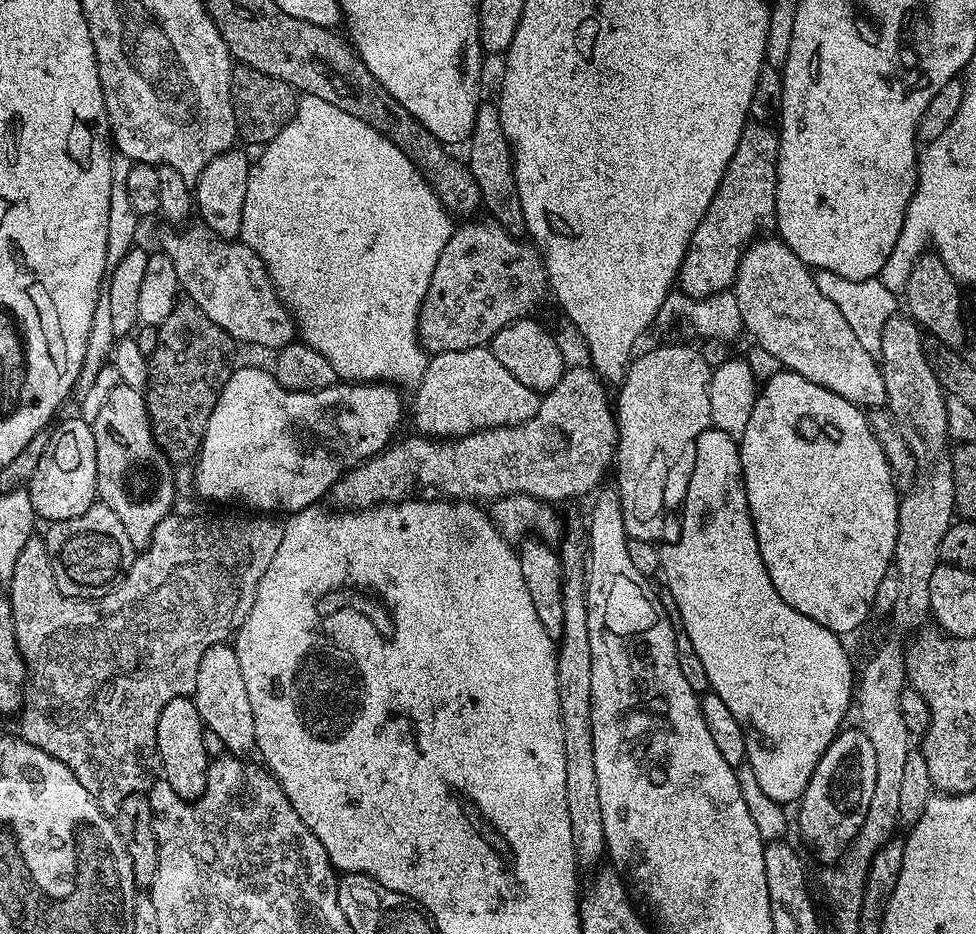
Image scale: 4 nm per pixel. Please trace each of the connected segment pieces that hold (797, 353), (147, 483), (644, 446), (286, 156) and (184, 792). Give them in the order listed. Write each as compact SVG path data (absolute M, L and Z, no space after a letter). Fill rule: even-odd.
M773 236L773 238L759 237L754 241L751 241L741 253L739 262L739 268L736 271L736 279L734 281L734 291L738 300L738 307L740 309L741 320L743 329L756 338L757 344L772 357L776 358L787 371L796 372L800 376L806 378L808 381L814 382L816 385L822 385L824 388L838 394L840 397L846 398L851 404L855 404L859 407L875 410L885 407L888 403L888 395L886 394L886 386L883 371L875 358L875 355L867 353L865 348L861 345L859 339L853 333L850 325L847 324L842 312L831 302L831 300L820 293L813 271L808 265L801 262L796 254L781 240L779 237Z
M120 383L110 392L110 398L106 398L102 410L98 410L98 418L94 418L91 426L96 447L96 494L99 503L110 506L110 510L118 514L118 522L122 522L122 530L126 530L133 549L147 549L156 527L173 515L172 507L176 504L176 480L172 477L173 465L165 449L158 443L152 419L148 417L145 393L139 388L131 388Z
M668 344L665 348L652 348L629 363L620 388L620 408L618 404L618 443L614 468L616 481L614 487L620 493L620 509L624 519L624 528L633 540L651 537L656 523L660 520L660 511L664 508L664 487L668 484L668 471L672 460L676 460L684 451L695 445L696 439L707 428L712 427L710 418L710 382L713 365L696 348L687 348L684 344Z
M301 95L295 105L292 119L284 125L283 130L269 144L263 145L261 152L264 153L257 160L254 160L248 169L246 203L242 206L242 226L240 227L239 239L263 264L264 271L268 274L268 283L275 290L276 297L288 309L292 319L298 325L299 339L314 350L318 350L318 354L322 354L322 358L326 358L330 362L334 374L341 381L351 382L356 386L377 382L400 382L408 390L414 390L421 384L430 359L427 352L418 343L420 307L424 301L426 290L430 286L434 266L437 265L446 242L452 237L454 220L448 209L440 205L440 200L432 191L427 180L416 171L412 161L405 153L401 152L395 144L383 138L351 140L344 132L352 132L355 128L358 128L357 121L346 118L343 112L333 108L321 96ZM383 172L397 172L398 175L404 176L404 184L408 187L408 196L412 201L403 200L396 192L387 192L386 189L379 188L375 184L375 180L376 176L382 175ZM420 207L424 207L424 216L404 216L408 211L418 211Z
M179 696L162 710L156 735L158 768L170 790L174 790L178 798L189 802L199 800L206 790L210 755L208 756L208 744L204 741L204 736L206 737L206 729L196 709L195 699Z

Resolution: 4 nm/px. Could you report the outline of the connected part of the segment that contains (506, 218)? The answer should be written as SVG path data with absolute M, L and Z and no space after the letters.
M481 103L474 122L474 130L466 144L467 148L468 170L478 182L483 207L485 209L488 207L488 212L492 215L489 217L499 224L502 230L506 230L506 234L517 238L523 237L527 233L528 227L526 226L526 218L522 214L522 202L518 198L516 175L512 169L514 159L512 145L502 130L500 109L495 103Z

